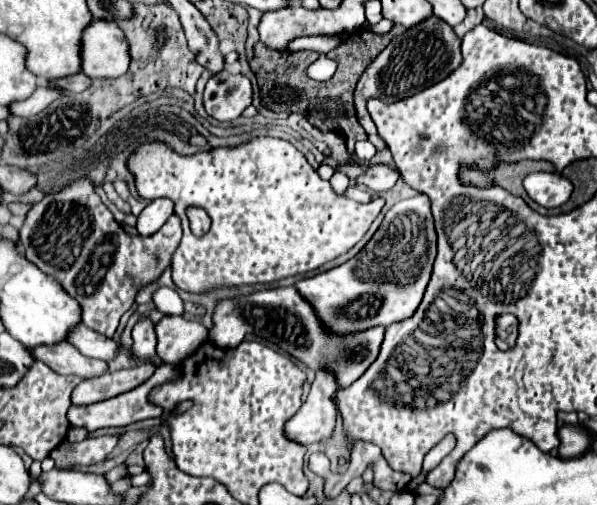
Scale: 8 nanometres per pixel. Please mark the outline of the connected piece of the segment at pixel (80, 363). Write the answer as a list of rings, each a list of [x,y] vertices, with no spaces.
[[[60,341],[56,345],[40,345],[32,349],[32,355],[38,361],[44,361],[50,369],[60,375],[76,375],[84,379],[100,377],[108,371],[108,363],[92,357],[84,357],[72,343]]]

